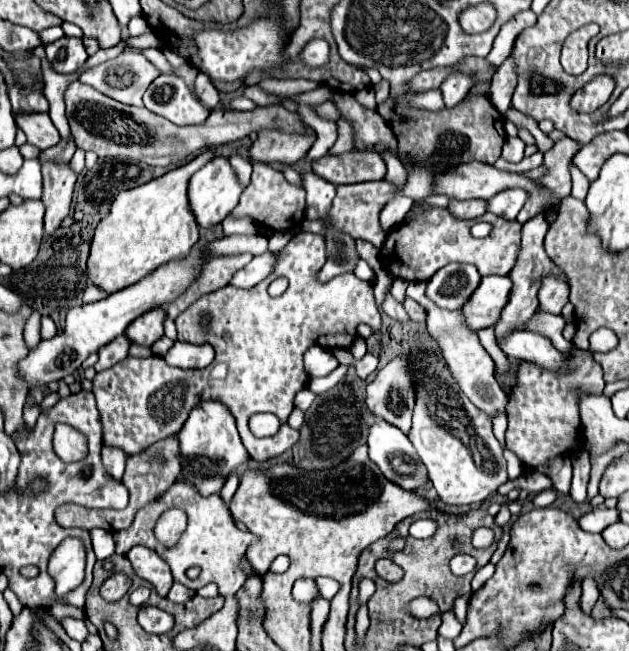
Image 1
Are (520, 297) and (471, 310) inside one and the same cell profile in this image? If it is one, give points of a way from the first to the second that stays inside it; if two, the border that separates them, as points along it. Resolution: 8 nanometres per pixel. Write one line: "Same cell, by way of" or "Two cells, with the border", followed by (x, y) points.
Two cells, with the border (494, 326), (500, 320), (503, 308), (506, 307), (510, 300), (510, 293), (513, 289), (513, 283), (511, 282), (511, 279), (508, 276)

